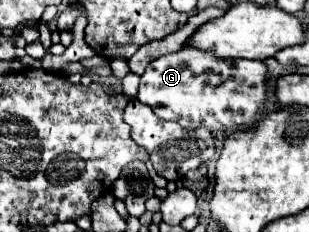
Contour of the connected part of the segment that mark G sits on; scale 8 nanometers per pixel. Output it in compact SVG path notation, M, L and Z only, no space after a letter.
M184 45L176 53L162 55L146 67L136 99L150 105L160 119L176 121L184 129L206 127L212 133L234 133L252 129L258 123L268 93L268 67L264 61L216 59L212 51Z

